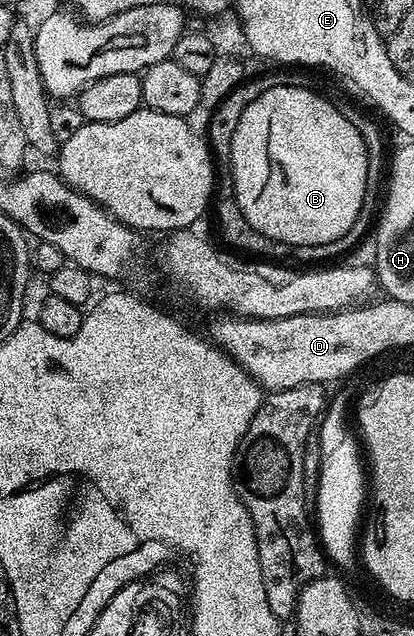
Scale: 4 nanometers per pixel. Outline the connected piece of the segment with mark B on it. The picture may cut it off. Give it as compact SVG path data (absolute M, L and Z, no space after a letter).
M268 87L257 90L256 96L246 105L242 112L242 117L238 117L238 129L234 129L232 134L232 144L230 145L230 176L232 175L231 194L236 197L238 209L242 209L242 217L258 229L266 237L274 241L282 241L286 245L326 245L338 241L358 221L358 217L364 212L364 204L368 199L368 154L366 145L362 141L362 133L350 125L350 121L344 116L343 110L339 106L335 107L328 99L323 99L316 91L311 91L308 87Z

